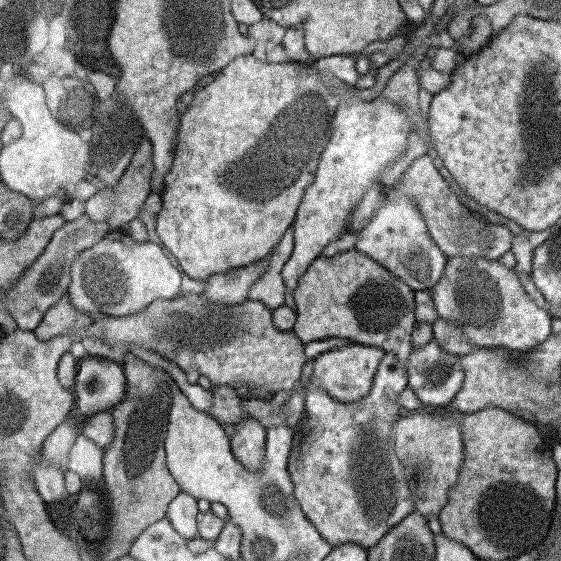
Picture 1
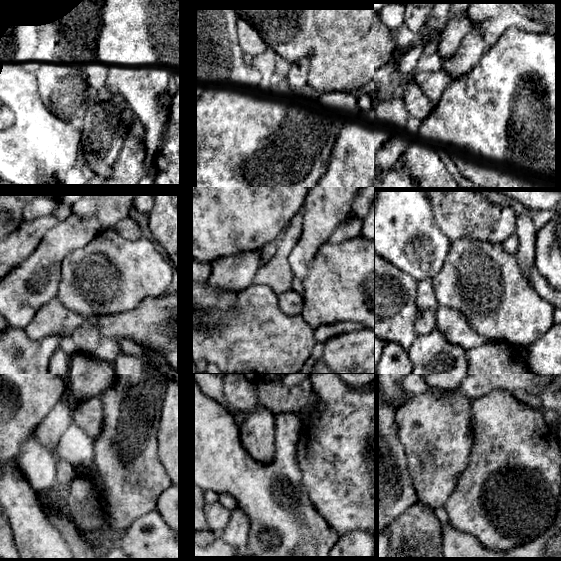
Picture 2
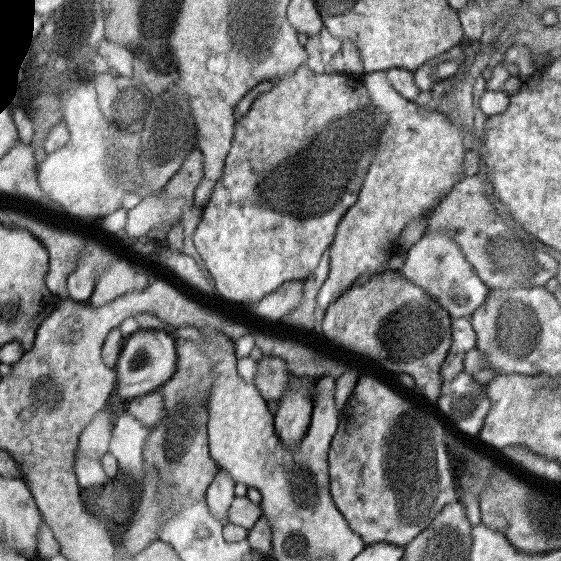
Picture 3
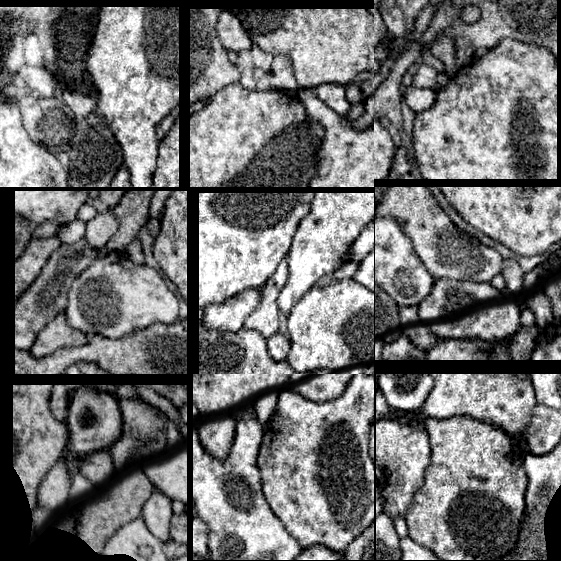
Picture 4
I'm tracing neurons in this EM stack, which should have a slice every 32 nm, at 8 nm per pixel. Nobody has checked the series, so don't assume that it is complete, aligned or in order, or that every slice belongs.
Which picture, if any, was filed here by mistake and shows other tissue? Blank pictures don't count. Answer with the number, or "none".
none

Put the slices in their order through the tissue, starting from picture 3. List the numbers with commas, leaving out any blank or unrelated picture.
3, 4, 1, 2

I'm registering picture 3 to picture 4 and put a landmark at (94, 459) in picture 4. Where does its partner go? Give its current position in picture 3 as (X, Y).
(141, 399)

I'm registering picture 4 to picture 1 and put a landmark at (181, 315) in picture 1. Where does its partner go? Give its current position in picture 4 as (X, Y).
(177, 341)

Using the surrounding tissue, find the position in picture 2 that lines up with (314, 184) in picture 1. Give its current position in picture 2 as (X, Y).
(326, 179)

